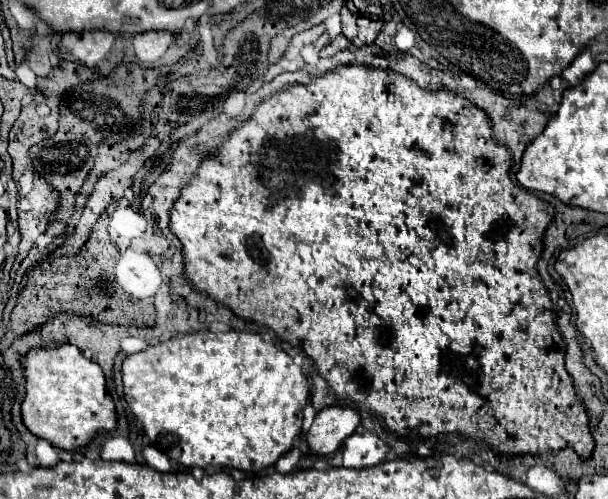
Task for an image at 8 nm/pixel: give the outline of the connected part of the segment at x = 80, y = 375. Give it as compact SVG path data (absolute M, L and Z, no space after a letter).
M74 344L36 346L20 358L24 370L26 394L22 400L22 422L38 438L48 440L56 448L74 450L86 446L98 430L112 430L116 424L116 410L106 392L106 378L102 368L84 358Z

